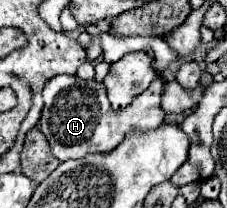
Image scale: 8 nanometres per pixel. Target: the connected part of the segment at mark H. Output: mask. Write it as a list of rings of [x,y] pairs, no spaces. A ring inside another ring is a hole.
[[[56,75],[44,85],[44,109],[38,127],[46,135],[58,161],[80,159],[88,153],[108,153],[122,143],[126,131],[156,129],[160,123],[164,123],[166,113],[160,109],[160,101],[166,83],[166,79],[156,77],[150,87],[136,95],[126,109],[114,111],[106,97],[106,87],[102,81],[86,81],[78,75]]]

